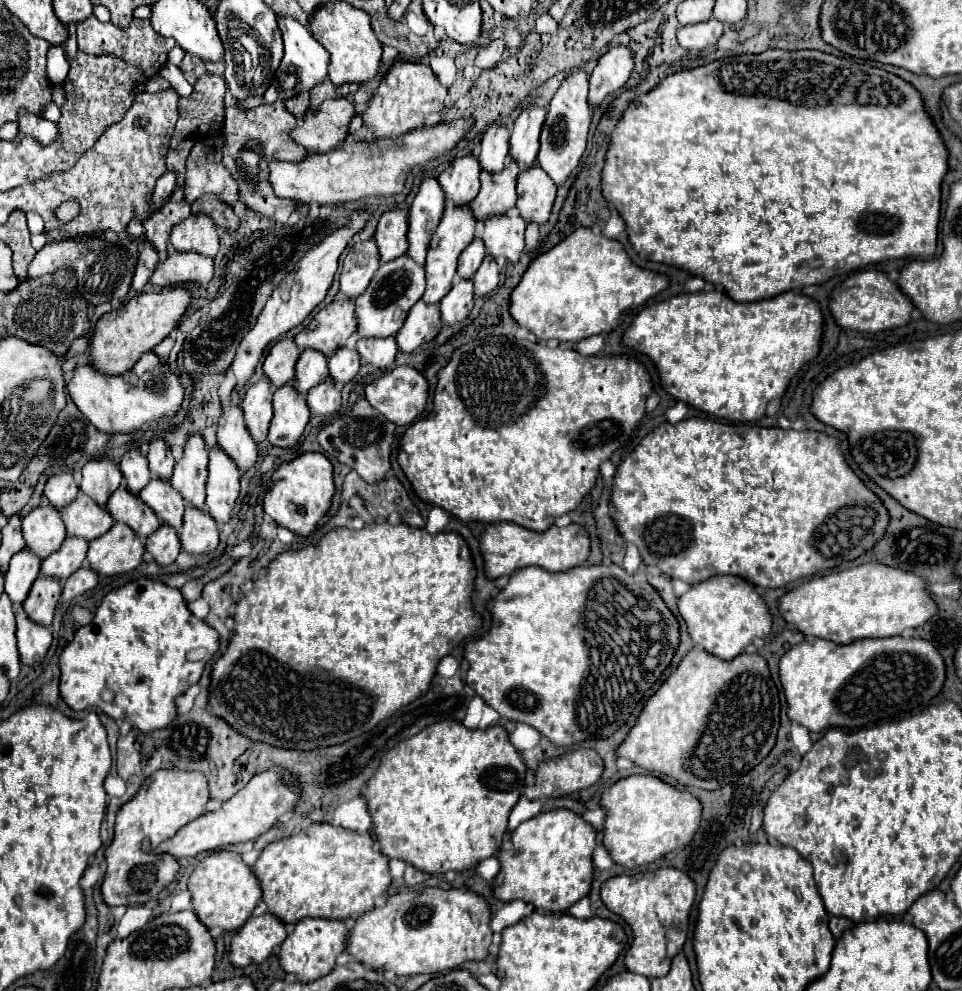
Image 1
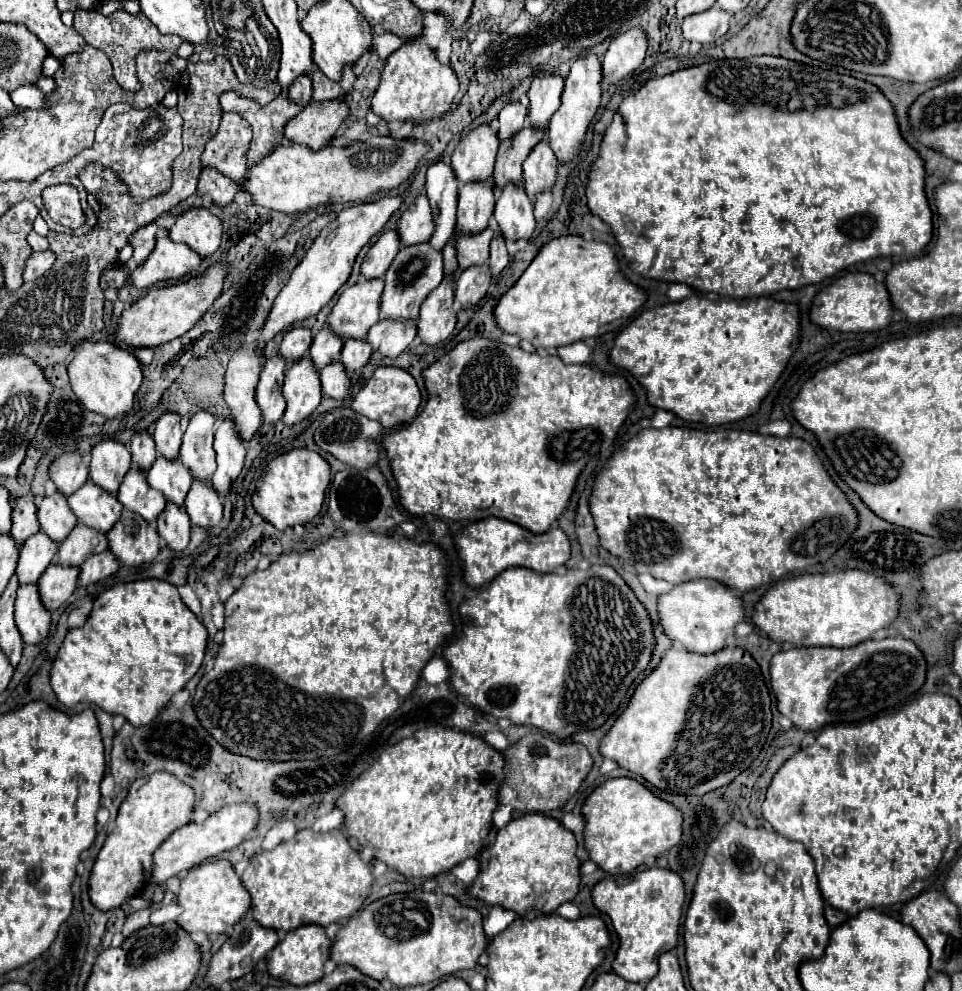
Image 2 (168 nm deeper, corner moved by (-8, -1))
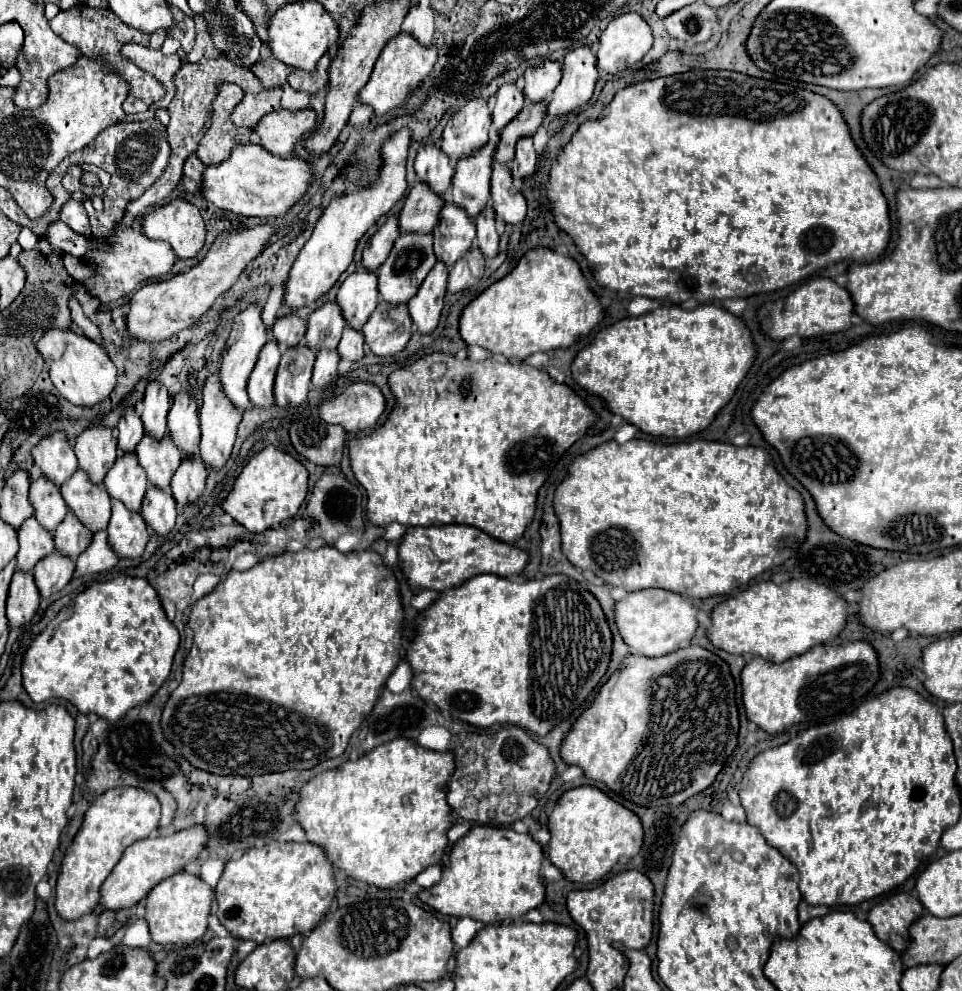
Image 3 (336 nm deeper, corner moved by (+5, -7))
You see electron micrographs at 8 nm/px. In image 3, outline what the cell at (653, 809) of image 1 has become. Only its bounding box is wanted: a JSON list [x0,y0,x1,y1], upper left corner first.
[549,785,643,883]

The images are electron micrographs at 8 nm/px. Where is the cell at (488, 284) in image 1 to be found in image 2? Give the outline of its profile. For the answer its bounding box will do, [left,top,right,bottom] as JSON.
[490,235,510,275]

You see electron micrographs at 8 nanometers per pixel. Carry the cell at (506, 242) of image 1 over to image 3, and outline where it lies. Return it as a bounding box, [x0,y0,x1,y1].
[491,165,527,225]

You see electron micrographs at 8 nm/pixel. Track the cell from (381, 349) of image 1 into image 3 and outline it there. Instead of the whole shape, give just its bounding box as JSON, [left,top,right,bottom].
[363,303,411,355]

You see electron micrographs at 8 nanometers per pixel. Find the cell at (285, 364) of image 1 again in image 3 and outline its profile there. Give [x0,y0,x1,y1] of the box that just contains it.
[273,315,305,349]

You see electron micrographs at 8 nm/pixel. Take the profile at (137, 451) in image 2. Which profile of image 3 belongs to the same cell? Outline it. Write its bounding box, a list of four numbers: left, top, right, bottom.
[117,409,145,453]

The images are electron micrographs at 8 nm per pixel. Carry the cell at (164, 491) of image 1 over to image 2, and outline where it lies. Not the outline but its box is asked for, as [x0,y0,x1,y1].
[146,457,194,507]

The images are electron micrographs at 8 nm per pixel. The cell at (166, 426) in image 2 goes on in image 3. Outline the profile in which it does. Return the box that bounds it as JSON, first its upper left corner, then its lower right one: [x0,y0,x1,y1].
[143,383,171,439]

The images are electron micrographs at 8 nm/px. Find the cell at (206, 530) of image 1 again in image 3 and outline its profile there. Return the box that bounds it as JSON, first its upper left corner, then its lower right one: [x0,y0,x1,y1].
[171,457,207,509]

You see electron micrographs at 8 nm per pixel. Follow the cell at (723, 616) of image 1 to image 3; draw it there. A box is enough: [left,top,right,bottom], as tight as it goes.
[615,589,699,657]

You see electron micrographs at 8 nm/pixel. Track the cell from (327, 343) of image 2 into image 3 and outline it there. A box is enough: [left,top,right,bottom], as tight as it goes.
[305,303,345,351]

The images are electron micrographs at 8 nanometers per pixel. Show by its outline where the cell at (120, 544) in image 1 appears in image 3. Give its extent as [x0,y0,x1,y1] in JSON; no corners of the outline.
[107,503,149,559]

